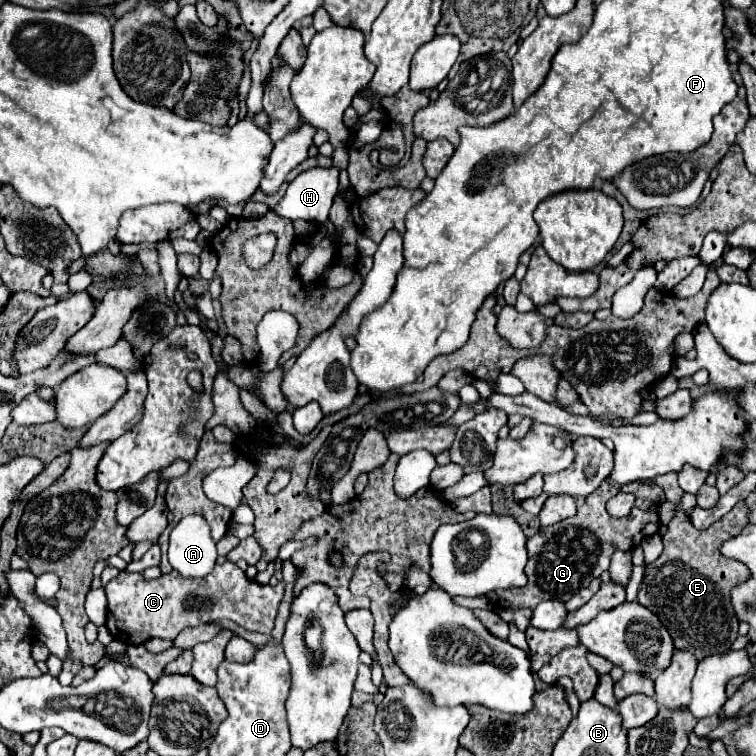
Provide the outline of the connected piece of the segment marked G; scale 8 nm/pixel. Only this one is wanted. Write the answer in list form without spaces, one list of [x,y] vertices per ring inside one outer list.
[[[604,481],[590,495],[578,497],[578,513],[574,517],[542,527],[534,537],[528,539],[528,583],[520,589],[500,589],[488,593],[486,597],[494,605],[510,609],[534,609],[536,603],[546,599],[568,601],[572,595],[576,595],[576,591],[580,591],[580,587],[588,587],[594,577],[600,577],[608,569],[614,551],[630,551],[638,547],[644,537],[654,535],[660,529],[658,515],[642,511],[638,507],[632,507],[628,517],[610,517],[606,511],[606,503],[610,497],[614,497],[614,493],[618,493],[618,489]]]

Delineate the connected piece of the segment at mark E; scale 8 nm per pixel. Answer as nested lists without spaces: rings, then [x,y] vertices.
[[[744,501],[736,503],[736,507],[726,513],[718,523],[714,523],[708,529],[696,529],[688,517],[686,511],[678,509],[668,523],[668,531],[662,537],[664,541],[664,551],[662,555],[644,567],[644,579],[638,591],[638,601],[648,607],[652,613],[658,615],[662,625],[668,629],[670,637],[674,639],[676,649],[686,649],[692,651],[698,659],[704,659],[714,653],[726,651],[738,637],[738,619],[734,613],[734,607],[730,603],[730,593],[736,585],[744,583],[750,579],[748,567],[736,559],[728,559],[720,553],[720,545],[740,533],[740,525],[748,525],[748,505]]]

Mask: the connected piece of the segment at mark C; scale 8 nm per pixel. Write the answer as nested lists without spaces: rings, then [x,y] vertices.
[[[226,561],[202,579],[186,579],[178,571],[170,571],[158,579],[146,581],[140,573],[122,571],[106,587],[108,617],[106,627],[114,639],[126,645],[140,645],[152,637],[174,639],[184,627],[230,619],[248,631],[270,635],[278,605],[284,597],[284,581],[278,585],[262,585],[250,579],[236,563]]]

